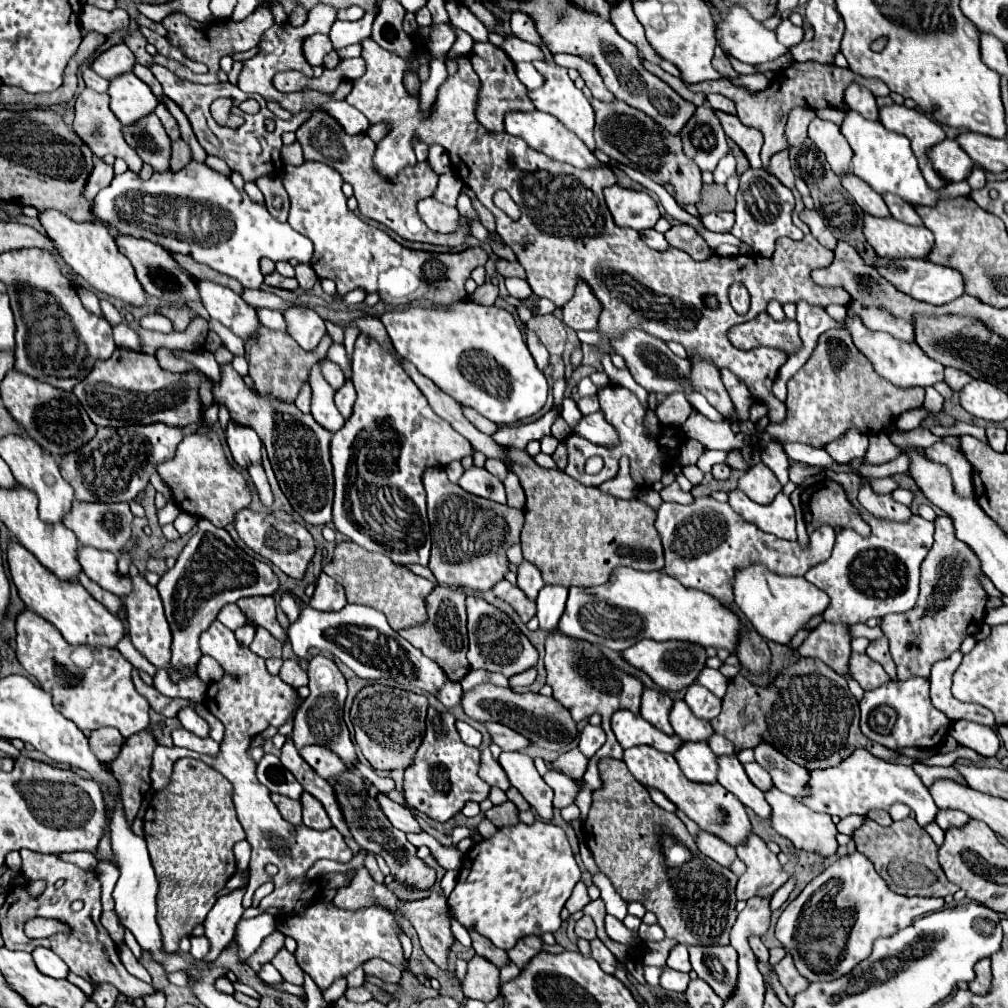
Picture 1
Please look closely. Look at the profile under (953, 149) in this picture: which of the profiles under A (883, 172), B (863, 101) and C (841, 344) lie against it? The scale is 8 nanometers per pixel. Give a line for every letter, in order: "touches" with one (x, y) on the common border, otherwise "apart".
A: touches (957, 181)
B: apart
C: apart

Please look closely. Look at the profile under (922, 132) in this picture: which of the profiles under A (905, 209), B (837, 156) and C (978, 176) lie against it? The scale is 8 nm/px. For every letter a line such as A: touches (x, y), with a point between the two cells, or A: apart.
A: apart
B: apart
C: apart

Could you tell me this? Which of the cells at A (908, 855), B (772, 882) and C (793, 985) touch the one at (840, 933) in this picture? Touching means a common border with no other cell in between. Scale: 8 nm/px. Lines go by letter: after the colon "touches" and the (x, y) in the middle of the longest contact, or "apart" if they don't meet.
A: touches (883, 878)
B: apart
C: touches (796, 967)

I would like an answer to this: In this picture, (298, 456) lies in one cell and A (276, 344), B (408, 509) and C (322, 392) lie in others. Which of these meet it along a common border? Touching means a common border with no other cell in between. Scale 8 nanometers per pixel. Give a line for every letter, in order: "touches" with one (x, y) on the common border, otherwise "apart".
A: touches (272, 396)
B: touches (333, 476)
C: touches (321, 424)

